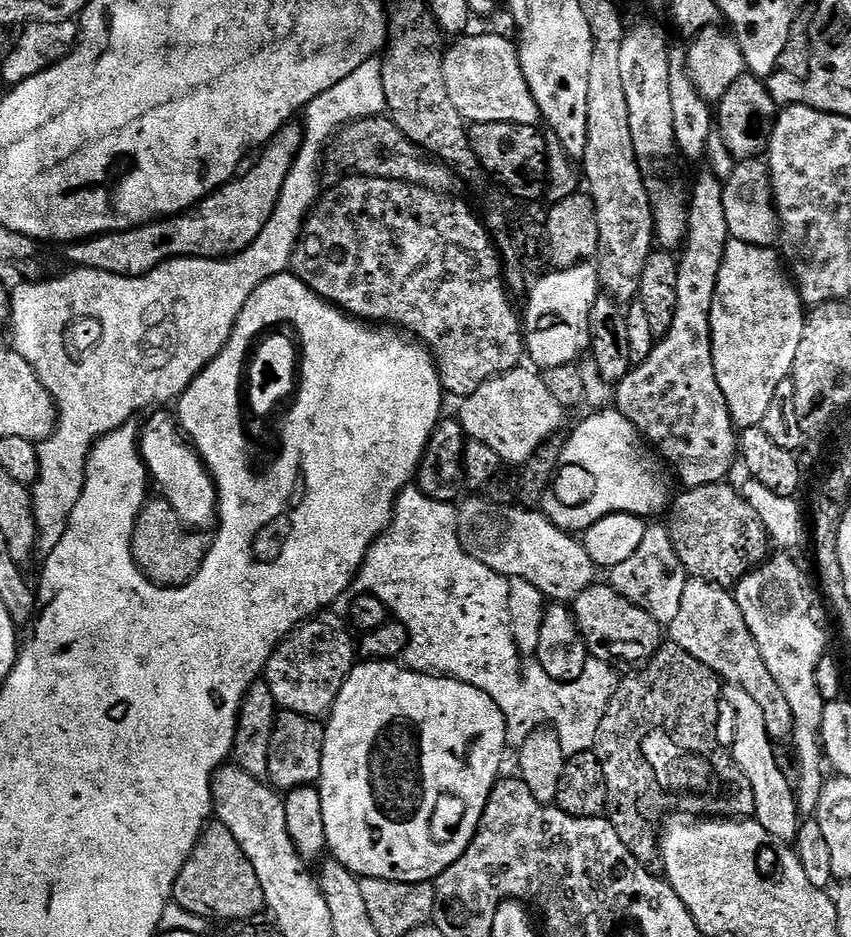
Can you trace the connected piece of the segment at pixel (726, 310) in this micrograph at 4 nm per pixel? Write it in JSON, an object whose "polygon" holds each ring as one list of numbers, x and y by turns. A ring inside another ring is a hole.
{"polygon":[[729,239,709,314,716,382,732,423,740,430,763,425,774,390,791,377,794,354,802,342,806,306,781,257,772,250]]}

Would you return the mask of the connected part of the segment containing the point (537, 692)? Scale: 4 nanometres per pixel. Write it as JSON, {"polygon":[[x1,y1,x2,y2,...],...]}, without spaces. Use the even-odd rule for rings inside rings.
{"polygon":[[409,486,400,491,392,523,370,546,360,573,352,582,353,595,378,598,389,613,406,626,408,645,402,657,403,667,409,672,422,672,460,680,482,691,498,706,504,716,504,726,509,737,522,742,540,727,551,726,559,739,565,757,591,751,597,740,598,726,605,716,613,694,619,684,619,675,607,661,591,659,582,677,570,683,543,682,535,684,524,677,520,669,522,653,516,649,512,628,508,625,508,581,490,566,482,566,478,558,466,554,456,533,455,503,434,502,422,494,419,486]]}

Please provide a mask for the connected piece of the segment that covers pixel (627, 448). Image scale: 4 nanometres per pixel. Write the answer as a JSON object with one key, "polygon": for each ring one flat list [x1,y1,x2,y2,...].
{"polygon":[[609,410,609,412,596,412,593,416,588,416,576,429,572,432,572,437,568,441,564,440,560,450,560,466,553,477,551,487,544,492,542,496,542,511,547,520,549,520,555,528,560,528,561,531,569,534,583,534,588,531,590,526,594,526,594,522,598,522,607,516,613,516,621,512,622,514,630,514,641,518,649,518,655,512,663,513,669,507,670,495,668,496,668,484,664,481,665,469,662,467,661,461,655,455,644,456,644,448,646,449,645,441,642,439,639,432,636,431,629,420,626,419,620,412]]}

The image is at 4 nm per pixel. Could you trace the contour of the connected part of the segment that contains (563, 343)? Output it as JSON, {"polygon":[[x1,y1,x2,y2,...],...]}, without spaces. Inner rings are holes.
{"polygon":[[592,262,578,263,570,269,549,271,537,280,540,281,528,296,528,309,522,312,527,359,532,359,540,370,576,364,579,356,583,352,585,355,592,343,590,314,596,297,602,292,596,265]]}

